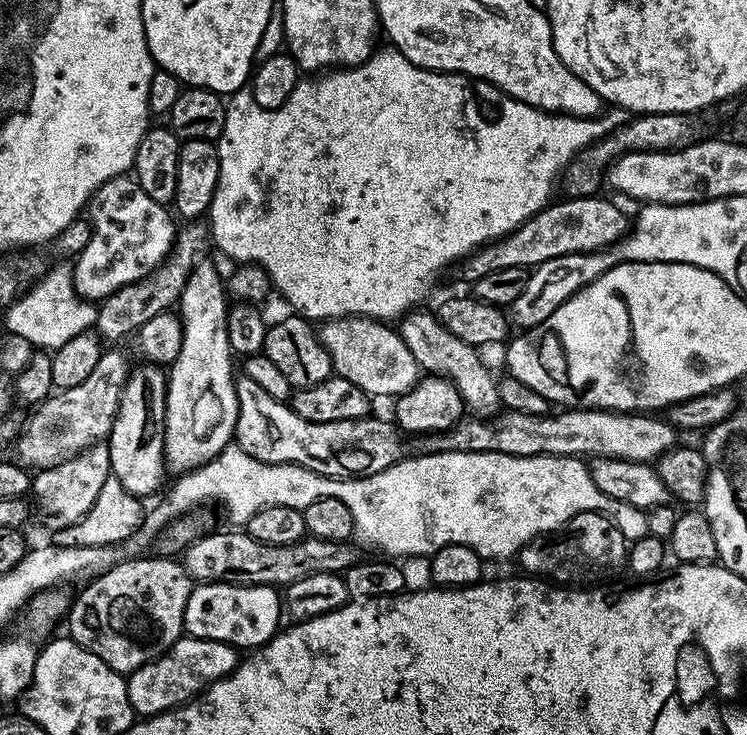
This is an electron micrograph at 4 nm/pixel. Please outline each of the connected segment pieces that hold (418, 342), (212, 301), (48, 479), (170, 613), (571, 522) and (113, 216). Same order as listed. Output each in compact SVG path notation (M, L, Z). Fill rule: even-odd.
M413 310L404 313L398 320L398 331L402 342L406 342L406 350L410 350L410 354L414 354L414 358L419 362L421 369L427 375L440 376L444 380L450 380L455 388L460 391L460 396L464 399L465 409L471 415L481 418L491 418L501 411L500 402L500 386L497 377L492 377L490 369L484 365L484 360L479 356L477 345L462 342L462 338L458 338L458 334L450 334L450 330L446 330L446 326L442 326L439 315L435 311L420 312L424 310Z
M211 259L198 261L178 301L180 325L184 327L180 349L176 360L167 373L168 393L166 394L166 414L164 415L164 463L167 471L191 474L210 462L224 448L233 443L238 422L237 377L232 376L234 353L228 337L228 310L230 297L226 291L226 280L211 264Z
M107 443L95 444L93 448L79 452L58 466L39 469L32 478L32 494L38 497L38 506L34 508L34 516L50 532L66 529L81 521L91 510L104 487L104 482L111 475L110 454Z
M155 555L144 556L141 560L122 560L112 565L107 572L101 572L99 576L89 579L83 585L85 588L74 596L68 609L66 625L68 624L67 635L70 639L78 646L98 654L98 658L102 658L106 666L121 674L133 672L146 666L146 662L156 660L185 635L186 602L190 602L194 581L179 559Z
M577 512L569 518L564 527L555 534L536 537L526 547L520 549L518 561L527 575L536 578L547 578L560 586L596 586L599 580L608 580L619 568L628 563L629 541L625 540L622 530L612 521L611 516L602 512Z
M127 175L116 176L101 186L90 201L92 237L74 260L72 276L77 294L85 300L99 302L107 298L111 292L117 292L119 288L125 288L128 284L135 284L155 270L171 252L172 242L178 231L177 225L172 225L173 213L168 211L165 205L154 202L154 198L150 198L150 194L146 194L146 190L142 190L135 179Z

